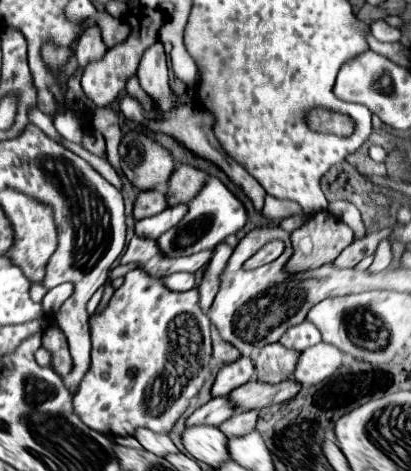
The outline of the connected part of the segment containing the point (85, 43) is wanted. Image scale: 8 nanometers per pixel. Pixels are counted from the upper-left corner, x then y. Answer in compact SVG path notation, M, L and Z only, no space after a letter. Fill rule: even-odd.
M97 26L85 28L83 34L81 34L79 40L77 40L77 46L75 46L77 70L83 70L89 62L101 60L105 52L107 52L107 48L105 48L105 44L103 44L103 40L101 40L99 28L97 28Z

